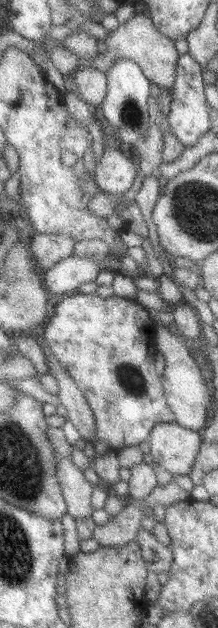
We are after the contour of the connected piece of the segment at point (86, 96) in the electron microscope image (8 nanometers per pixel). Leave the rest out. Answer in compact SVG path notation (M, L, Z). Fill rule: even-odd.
M94 66L77 70L75 73L77 85L82 100L99 108L108 93L108 75Z

